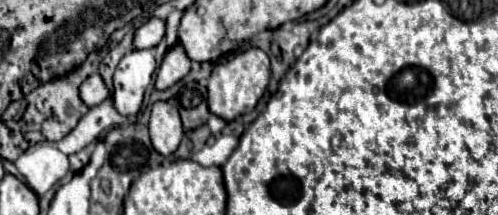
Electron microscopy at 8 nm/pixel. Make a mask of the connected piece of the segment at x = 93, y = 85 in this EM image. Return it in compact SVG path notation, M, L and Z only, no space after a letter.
M99 73L89 75L89 77L79 85L79 97L81 97L81 101L83 101L87 107L101 105L101 103L109 97L109 91L107 91L107 87L103 85L103 79L99 77Z

